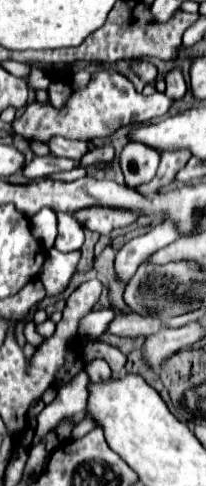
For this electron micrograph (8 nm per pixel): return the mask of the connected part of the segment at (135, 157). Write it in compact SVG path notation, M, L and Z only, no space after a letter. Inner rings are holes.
M126 143L120 151L120 167L126 177L128 187L136 187L148 183L156 177L162 155L158 149L144 143Z

